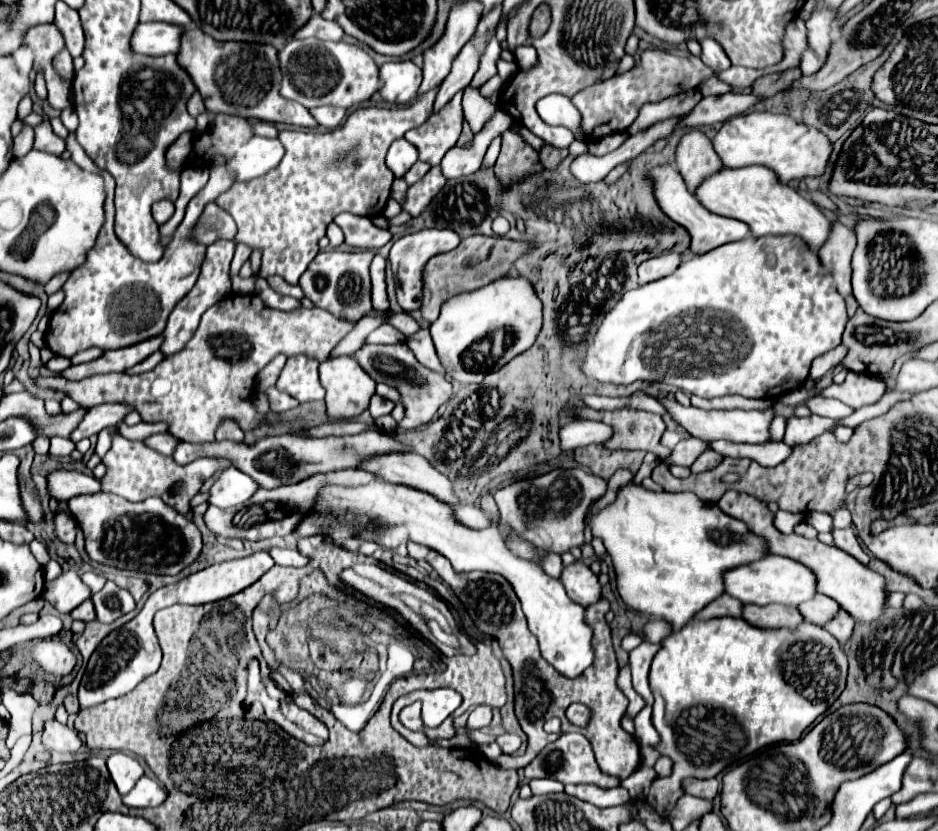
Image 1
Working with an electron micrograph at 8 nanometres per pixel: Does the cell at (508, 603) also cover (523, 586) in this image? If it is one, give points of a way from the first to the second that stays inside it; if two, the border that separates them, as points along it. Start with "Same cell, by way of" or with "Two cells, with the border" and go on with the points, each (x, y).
Two cells, with the border (464, 572), (480, 571), (494, 573), (506, 578), (512, 585), (516, 596), (520, 599), (529, 629), (538, 639), (540, 648)

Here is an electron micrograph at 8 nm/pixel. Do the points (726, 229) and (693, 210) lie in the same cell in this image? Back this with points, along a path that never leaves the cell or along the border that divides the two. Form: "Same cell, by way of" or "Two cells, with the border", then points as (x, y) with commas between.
Same cell, by way of (710, 221)

